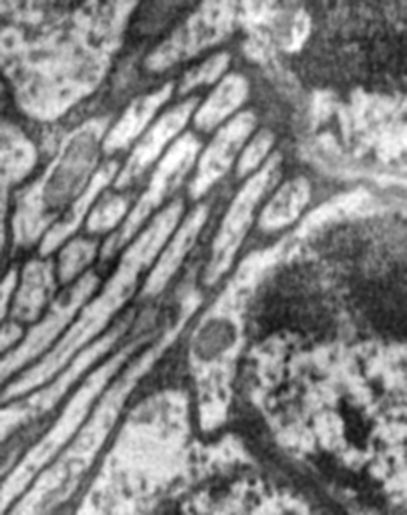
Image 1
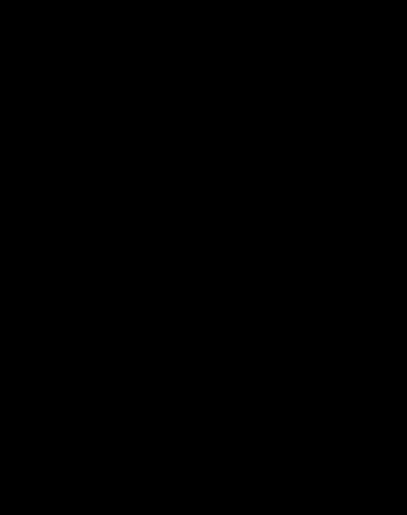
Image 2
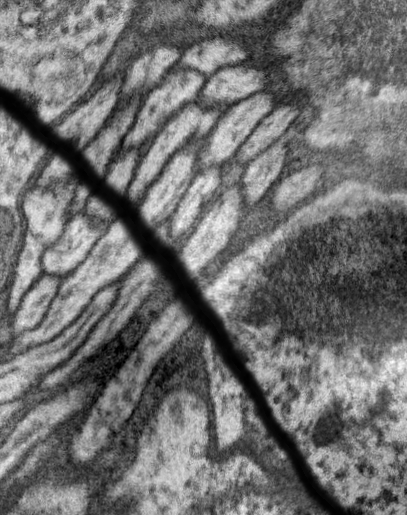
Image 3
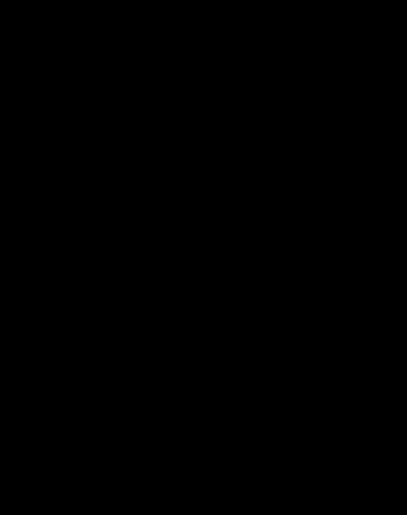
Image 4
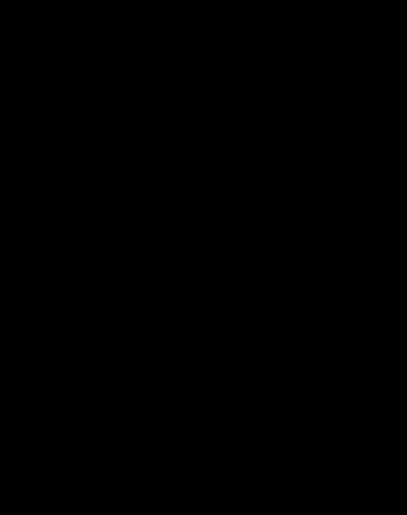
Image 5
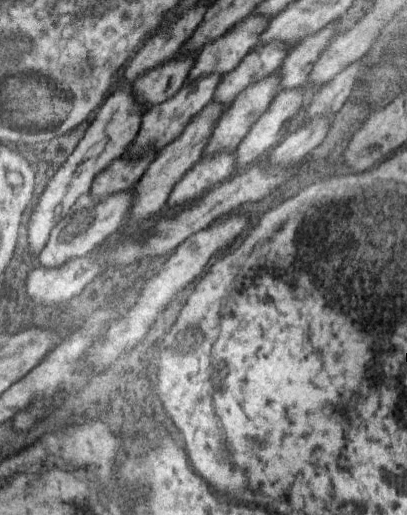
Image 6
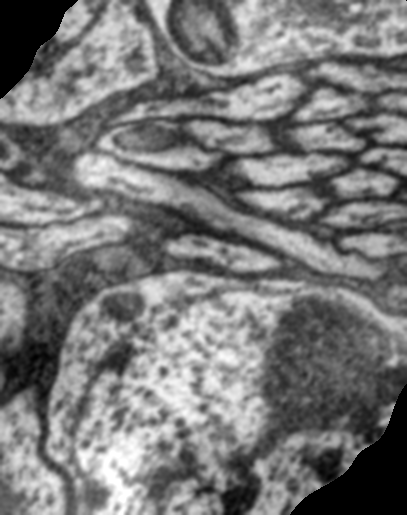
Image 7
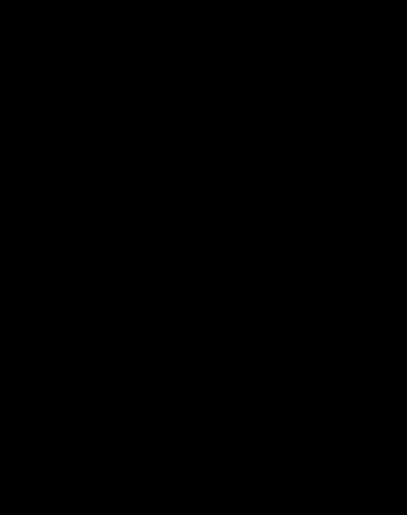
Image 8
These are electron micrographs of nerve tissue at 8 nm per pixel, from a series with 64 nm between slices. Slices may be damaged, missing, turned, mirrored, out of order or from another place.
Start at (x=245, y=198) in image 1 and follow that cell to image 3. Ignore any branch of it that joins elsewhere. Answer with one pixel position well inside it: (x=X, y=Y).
(x=263, y=173)

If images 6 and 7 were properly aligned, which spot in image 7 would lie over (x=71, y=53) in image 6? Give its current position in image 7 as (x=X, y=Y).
(x=259, y=22)

